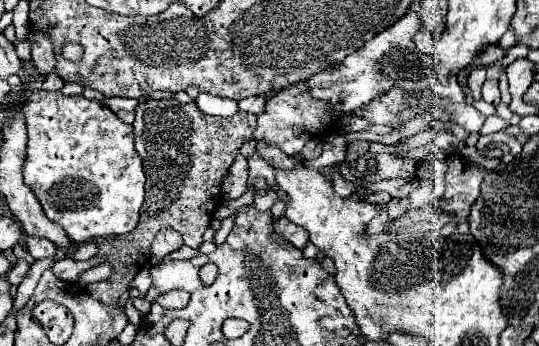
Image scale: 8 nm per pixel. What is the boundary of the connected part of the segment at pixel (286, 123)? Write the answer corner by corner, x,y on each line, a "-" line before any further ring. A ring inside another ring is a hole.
294,84
266,100
266,110
258,116
258,126
252,136
256,140
266,140
278,146
288,156
296,156
300,154
300,146
304,146
306,140
310,140
312,136
320,136
322,128
336,124
338,118
340,116
328,110
328,104
324,100
314,100
304,84

